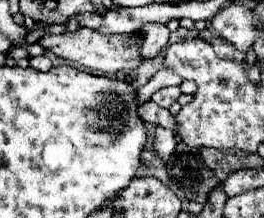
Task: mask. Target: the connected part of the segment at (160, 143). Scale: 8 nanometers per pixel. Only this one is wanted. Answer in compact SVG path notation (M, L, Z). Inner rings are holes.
M156 126L154 152L160 156L160 160L162 160L164 164L168 164L170 156L172 156L174 150L176 150L176 144L178 144L178 140L176 140L176 134L174 134L172 130L162 128L162 126Z

